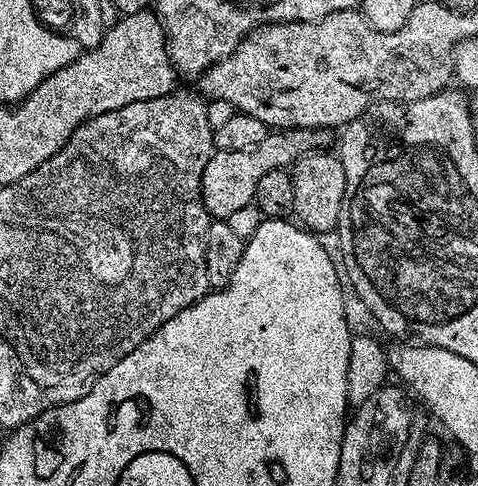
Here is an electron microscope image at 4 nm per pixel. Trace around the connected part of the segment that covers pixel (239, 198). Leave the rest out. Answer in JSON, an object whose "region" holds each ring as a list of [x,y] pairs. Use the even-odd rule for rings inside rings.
{"region":[[[284,130],[268,133],[257,148],[245,152],[225,152],[216,150],[203,173],[203,203],[207,213],[215,220],[231,220],[238,210],[254,203],[257,184],[265,172],[273,172],[290,167],[302,155],[310,154],[323,142],[322,130]]]}

